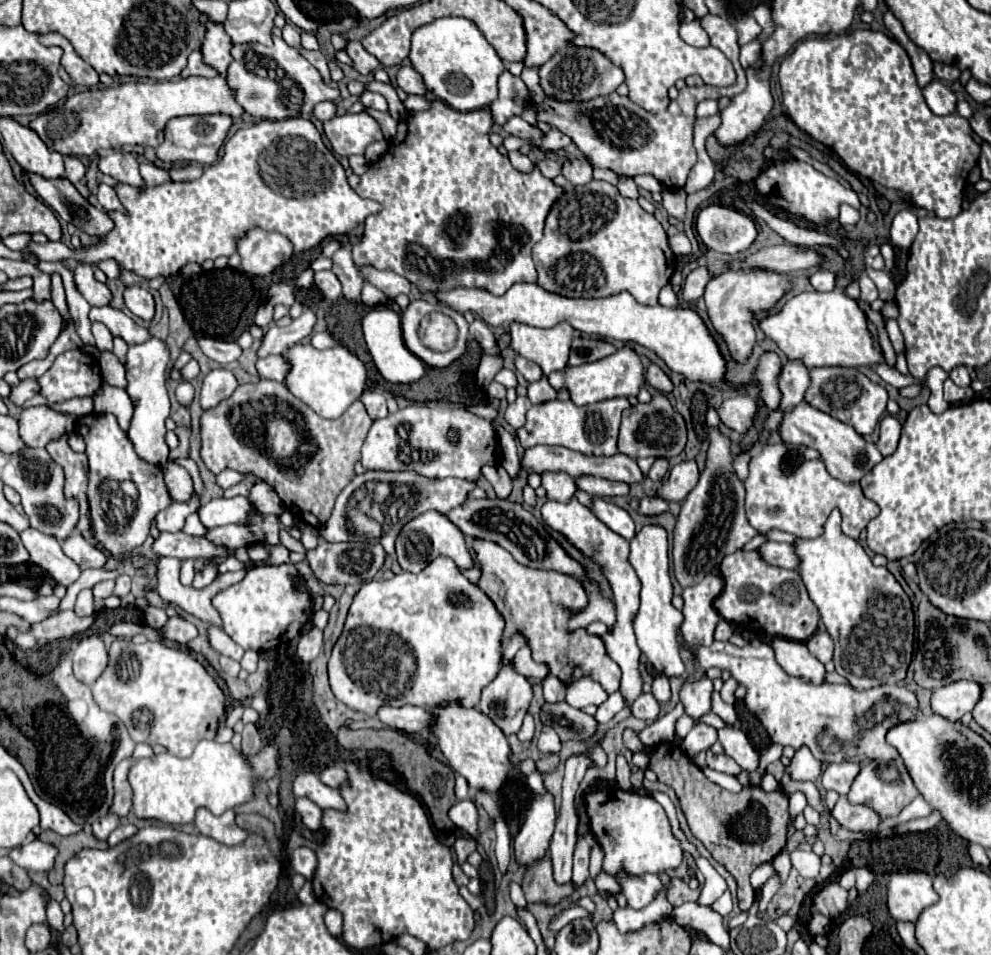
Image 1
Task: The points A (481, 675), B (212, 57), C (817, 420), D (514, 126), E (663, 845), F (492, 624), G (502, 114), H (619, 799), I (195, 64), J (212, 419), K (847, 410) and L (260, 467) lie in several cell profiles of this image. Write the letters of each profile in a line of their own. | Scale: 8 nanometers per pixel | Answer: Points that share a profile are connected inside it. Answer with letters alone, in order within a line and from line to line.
A F
B
C
D
E H
G
I
J L
K

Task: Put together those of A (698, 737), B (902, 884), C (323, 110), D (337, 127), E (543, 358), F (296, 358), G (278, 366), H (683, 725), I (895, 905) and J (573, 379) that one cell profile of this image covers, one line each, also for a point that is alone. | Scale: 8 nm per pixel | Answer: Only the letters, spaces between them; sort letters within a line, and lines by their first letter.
A
B I
C
D
E
F
G
H
J

